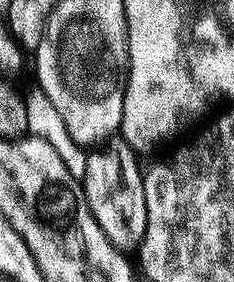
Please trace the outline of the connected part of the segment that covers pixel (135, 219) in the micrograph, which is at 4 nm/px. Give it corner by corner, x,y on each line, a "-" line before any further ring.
112,139
105,149
96,147
91,150
88,162
84,165
84,197
88,200
88,209
96,220
96,225
105,234
107,240
112,241
121,251
135,250
141,237
144,236
146,227
146,195
144,194
144,173
138,160
136,150
129,147
122,139

